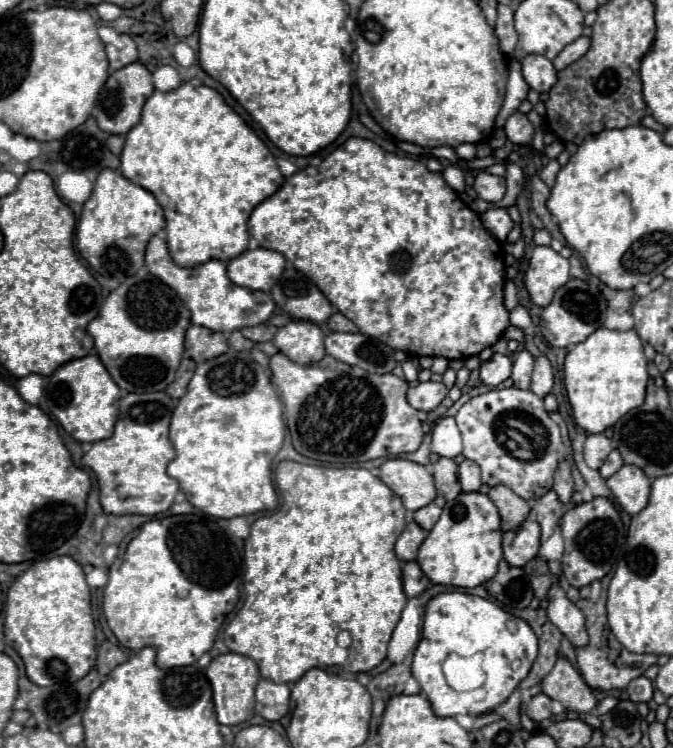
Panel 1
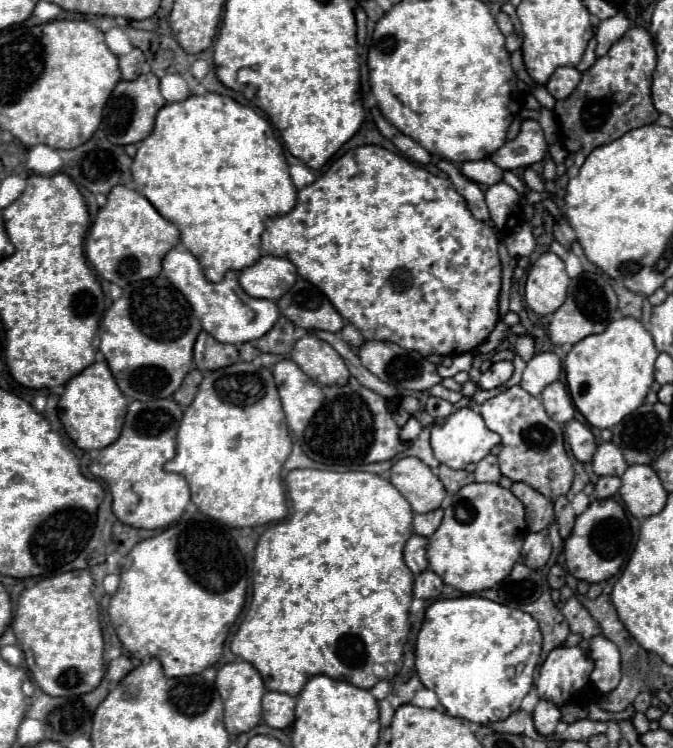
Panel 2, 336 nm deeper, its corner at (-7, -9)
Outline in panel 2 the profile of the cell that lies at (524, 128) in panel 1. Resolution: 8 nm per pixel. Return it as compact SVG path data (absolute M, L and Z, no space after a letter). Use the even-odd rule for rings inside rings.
M525 120L521 124L521 132L513 140L507 140L505 146L501 146L501 150L497 150L491 158L499 168L515 170L541 162L545 154L547 154L547 140L539 122Z

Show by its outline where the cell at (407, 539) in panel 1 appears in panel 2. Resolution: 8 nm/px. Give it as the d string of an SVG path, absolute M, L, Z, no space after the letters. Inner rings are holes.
M413 534L405 544L405 564L413 574L419 574L427 568L427 558L425 558L427 544L429 540L419 534Z

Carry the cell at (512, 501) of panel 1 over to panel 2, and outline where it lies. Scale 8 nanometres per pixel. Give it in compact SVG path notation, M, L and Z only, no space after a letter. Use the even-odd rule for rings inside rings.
M515 482L511 490L525 506L525 522L529 532L541 532L555 520L553 502L549 498L537 494L537 490L523 482Z

